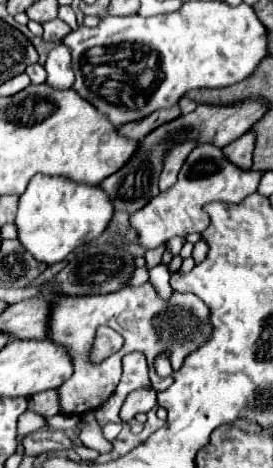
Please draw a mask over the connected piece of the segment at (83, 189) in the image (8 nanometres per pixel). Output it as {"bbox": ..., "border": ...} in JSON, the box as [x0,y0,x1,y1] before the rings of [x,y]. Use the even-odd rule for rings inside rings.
{"bbox":[16,174,114,264],"border":[[[38,174],[28,184],[28,190],[20,196],[16,226],[18,238],[36,260],[56,264],[64,260],[74,248],[98,238],[110,224],[114,206],[108,194],[100,186],[88,186],[72,182],[66,176],[44,176]]]}

